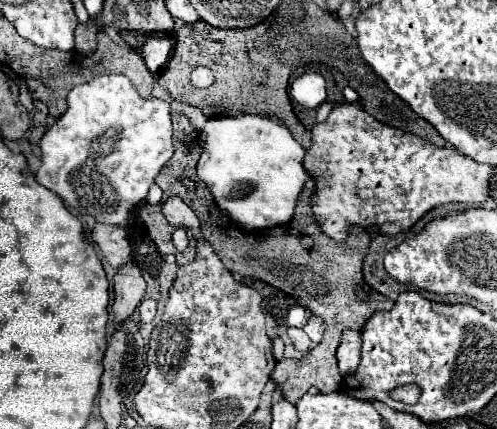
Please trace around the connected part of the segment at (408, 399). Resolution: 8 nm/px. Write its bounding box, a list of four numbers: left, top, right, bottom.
[390,384,421,405]

